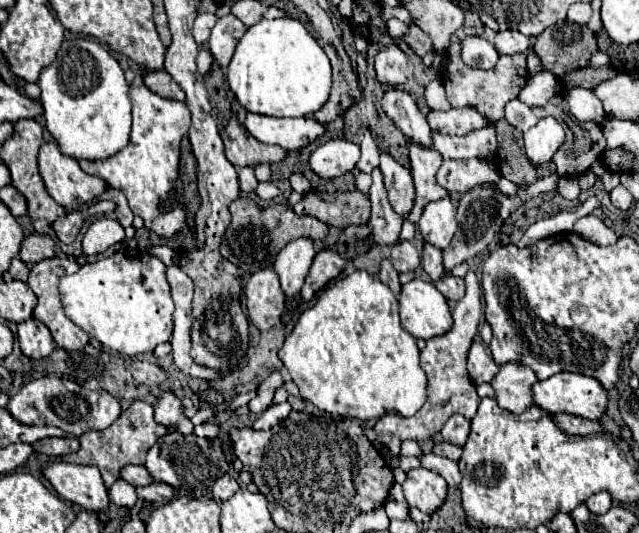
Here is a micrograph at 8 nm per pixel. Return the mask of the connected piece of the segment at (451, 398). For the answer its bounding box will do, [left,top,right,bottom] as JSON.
[374,271,482,455]

